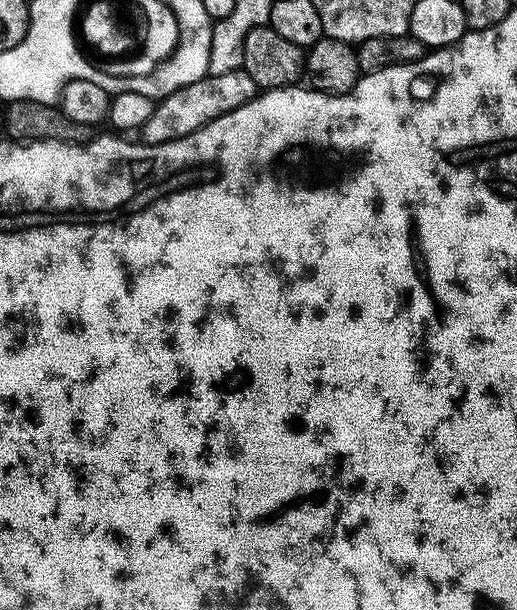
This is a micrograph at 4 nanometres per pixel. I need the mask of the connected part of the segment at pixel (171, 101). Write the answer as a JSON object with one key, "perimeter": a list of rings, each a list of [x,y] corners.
{"perimeter":[[[241,70],[203,76],[198,82],[163,97],[153,107],[150,118],[146,118],[146,122],[138,130],[139,139],[145,144],[165,144],[177,140],[214,122],[214,118],[222,118],[222,114],[230,114],[230,110],[238,110],[238,106],[250,102],[257,94],[256,83],[249,72]]]}

